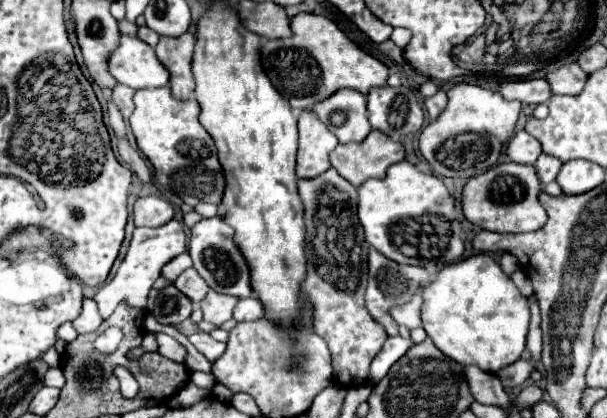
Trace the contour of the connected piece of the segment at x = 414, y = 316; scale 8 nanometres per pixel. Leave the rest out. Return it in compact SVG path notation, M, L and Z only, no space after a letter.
M412 298L404 306L394 306L390 310L390 314L398 322L398 326L406 326L408 330L414 330L414 328L420 326L420 306L422 306L422 300Z

